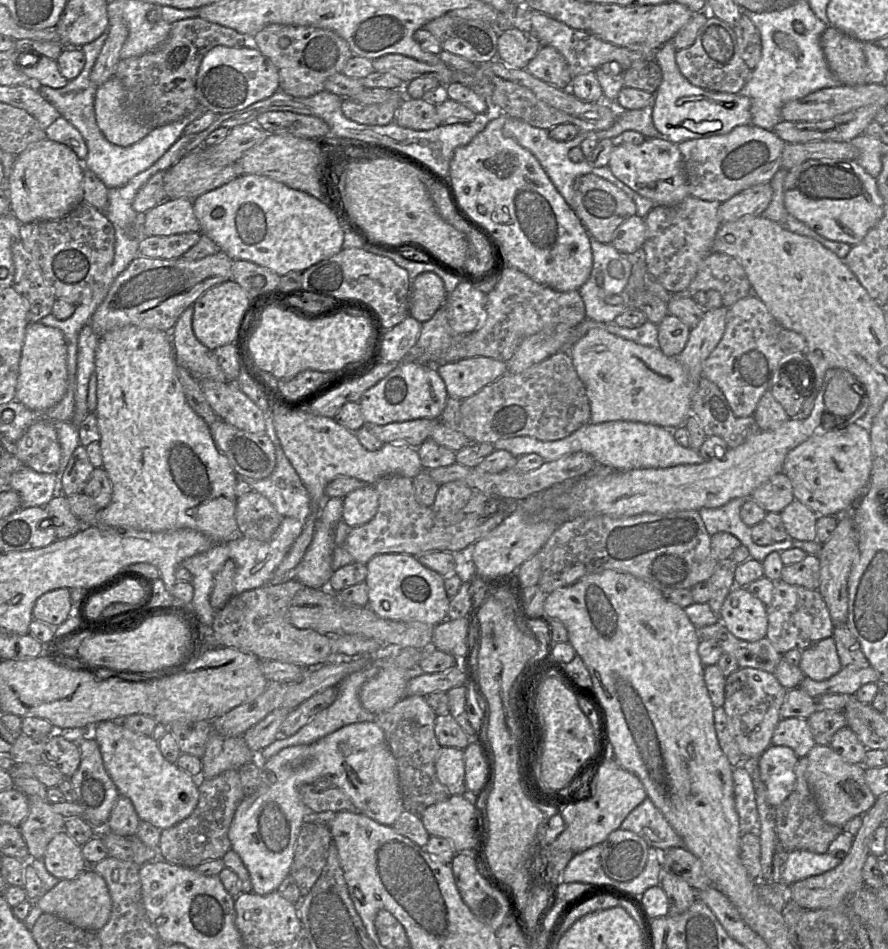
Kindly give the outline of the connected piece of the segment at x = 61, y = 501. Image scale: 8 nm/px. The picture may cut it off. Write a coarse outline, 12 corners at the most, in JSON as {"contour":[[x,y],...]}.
{"contour":[[67,496],[45,505],[57,539],[75,535],[83,526]]}

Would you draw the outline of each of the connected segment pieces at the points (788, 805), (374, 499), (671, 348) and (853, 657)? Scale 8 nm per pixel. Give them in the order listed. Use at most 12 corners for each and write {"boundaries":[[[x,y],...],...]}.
{"boundaries":[[[796,766],[792,793],[775,808],[784,853],[828,852],[843,832],[827,823]],[[374,485],[343,498],[342,520],[351,528],[378,510]],[[668,314],[658,325],[660,349],[677,357],[691,329]],[[846,623],[832,637],[842,667],[870,665]]]}

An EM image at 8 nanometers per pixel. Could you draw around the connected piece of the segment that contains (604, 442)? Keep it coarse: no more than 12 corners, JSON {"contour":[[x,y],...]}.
{"contour":[[631,421],[583,425],[556,441],[518,436],[494,450],[545,462],[583,451],[625,471],[706,461],[673,429]]}

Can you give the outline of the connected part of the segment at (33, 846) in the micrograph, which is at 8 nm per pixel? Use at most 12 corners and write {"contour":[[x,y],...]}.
{"contour":[[27,796],[19,826],[30,858],[43,859],[65,818],[51,803]]}

